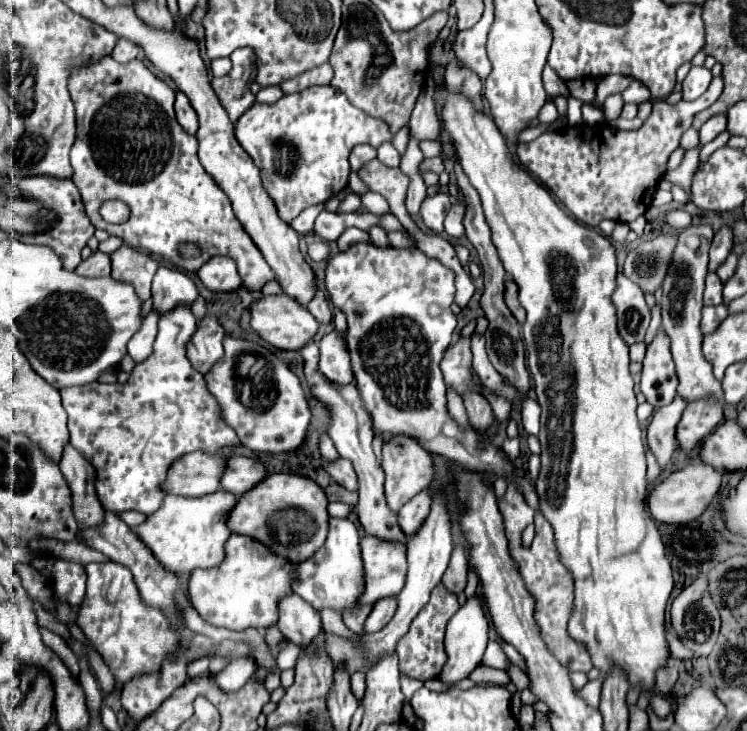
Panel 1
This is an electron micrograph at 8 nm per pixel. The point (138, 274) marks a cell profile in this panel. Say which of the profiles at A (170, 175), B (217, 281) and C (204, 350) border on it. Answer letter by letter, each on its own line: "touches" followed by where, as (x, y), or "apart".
A: touches (138, 248)
B: apart
C: apart

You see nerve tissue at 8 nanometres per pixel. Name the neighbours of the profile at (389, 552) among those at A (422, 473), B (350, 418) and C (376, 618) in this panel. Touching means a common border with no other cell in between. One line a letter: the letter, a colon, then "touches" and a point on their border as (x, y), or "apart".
A: apart
B: touches (383, 537)
C: touches (383, 598)

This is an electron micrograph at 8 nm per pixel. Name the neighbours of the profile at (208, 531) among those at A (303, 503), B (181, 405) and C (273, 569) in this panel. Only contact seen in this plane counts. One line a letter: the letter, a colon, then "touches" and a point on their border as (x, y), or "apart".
A: touches (229, 513)
B: touches (158, 508)
C: touches (212, 567)

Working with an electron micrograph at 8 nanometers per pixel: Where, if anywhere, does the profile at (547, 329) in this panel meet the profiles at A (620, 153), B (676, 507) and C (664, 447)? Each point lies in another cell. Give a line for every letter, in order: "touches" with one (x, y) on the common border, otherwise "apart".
A: touches (557, 199)
B: touches (648, 508)
C: touches (644, 439)

